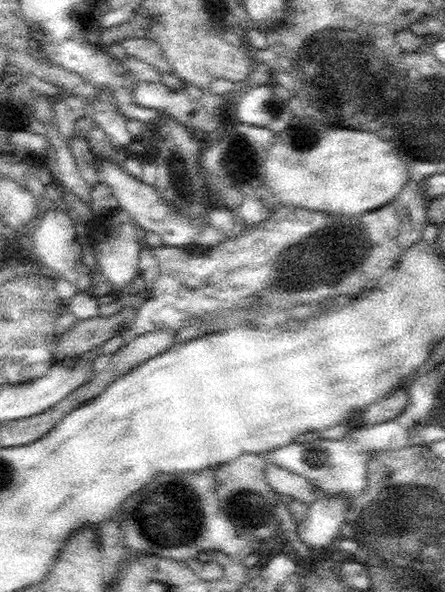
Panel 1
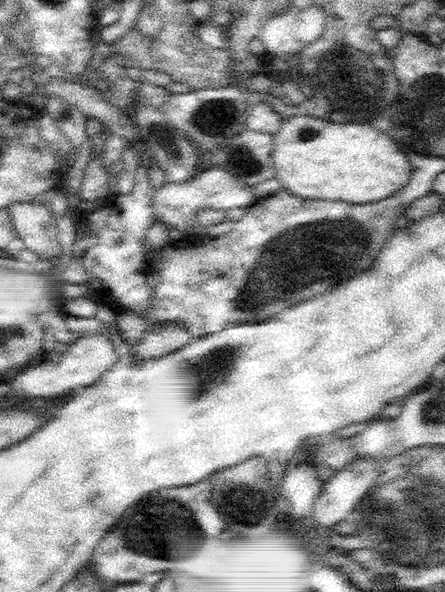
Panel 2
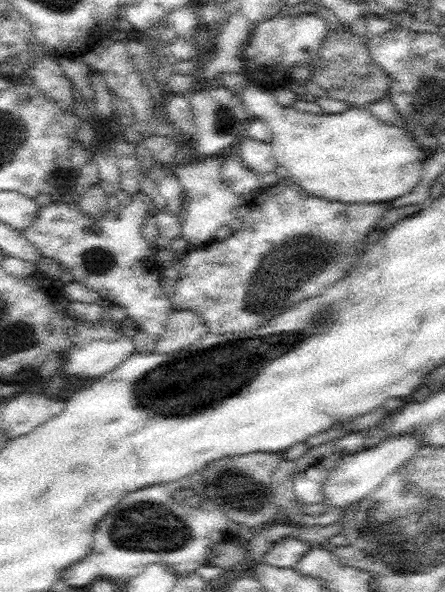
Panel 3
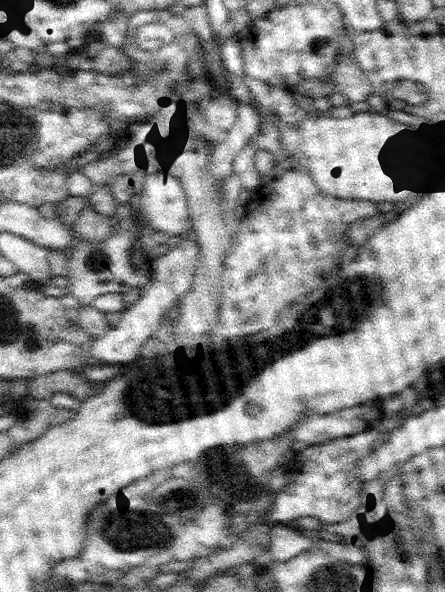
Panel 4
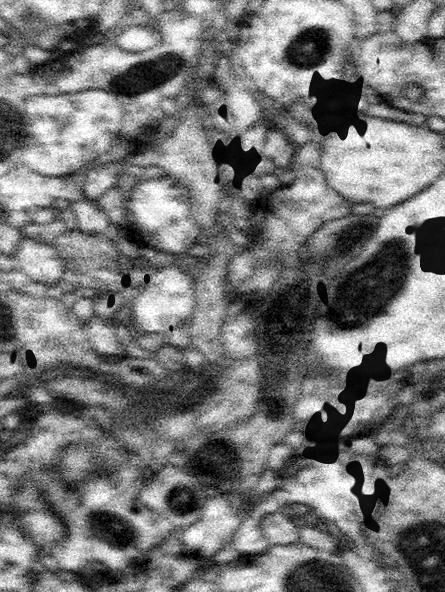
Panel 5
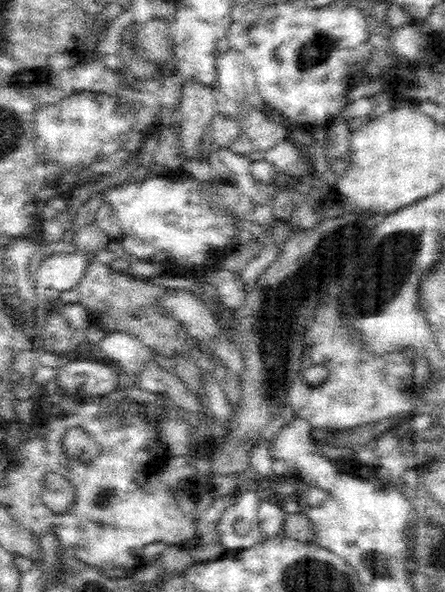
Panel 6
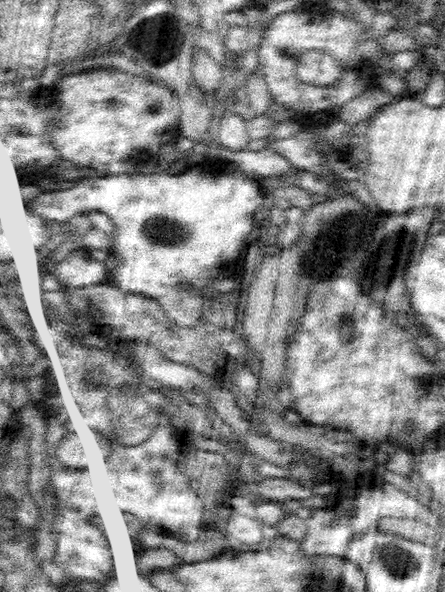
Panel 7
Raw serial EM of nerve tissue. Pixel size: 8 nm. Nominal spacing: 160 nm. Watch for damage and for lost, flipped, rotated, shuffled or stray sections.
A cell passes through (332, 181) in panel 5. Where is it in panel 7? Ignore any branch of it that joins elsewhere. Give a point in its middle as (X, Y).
(416, 158)

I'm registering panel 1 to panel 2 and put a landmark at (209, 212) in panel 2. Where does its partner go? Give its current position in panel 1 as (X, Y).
(206, 218)

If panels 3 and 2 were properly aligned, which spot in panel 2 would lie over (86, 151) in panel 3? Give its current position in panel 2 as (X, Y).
(84, 154)

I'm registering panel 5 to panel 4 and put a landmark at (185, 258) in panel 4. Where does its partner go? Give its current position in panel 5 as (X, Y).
(186, 261)

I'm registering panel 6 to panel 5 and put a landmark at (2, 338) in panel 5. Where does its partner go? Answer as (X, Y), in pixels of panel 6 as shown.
(4, 342)

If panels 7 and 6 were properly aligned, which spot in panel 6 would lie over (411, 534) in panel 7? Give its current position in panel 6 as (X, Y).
(401, 541)

